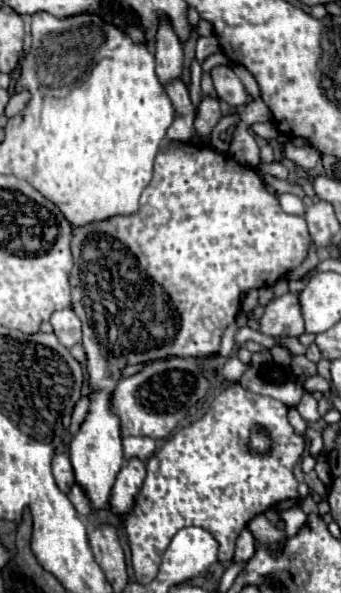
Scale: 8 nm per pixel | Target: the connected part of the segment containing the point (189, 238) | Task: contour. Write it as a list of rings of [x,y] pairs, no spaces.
[[[170,142],[160,148],[154,178],[142,192],[138,214],[114,216],[104,222],[74,228],[74,268],[70,272],[70,280],[74,280],[72,306],[82,320],[92,394],[90,414],[72,438],[68,456],[76,484],[88,492],[92,508],[106,508],[116,472],[120,472],[124,464],[120,422],[110,412],[110,396],[118,384],[120,370],[126,364],[164,356],[204,358],[216,354],[224,330],[240,312],[242,292],[266,286],[272,278],[278,282],[280,276],[298,268],[308,256],[310,242],[306,220],[286,214],[276,194],[266,190],[254,168],[240,166],[230,154],[186,142]]]

